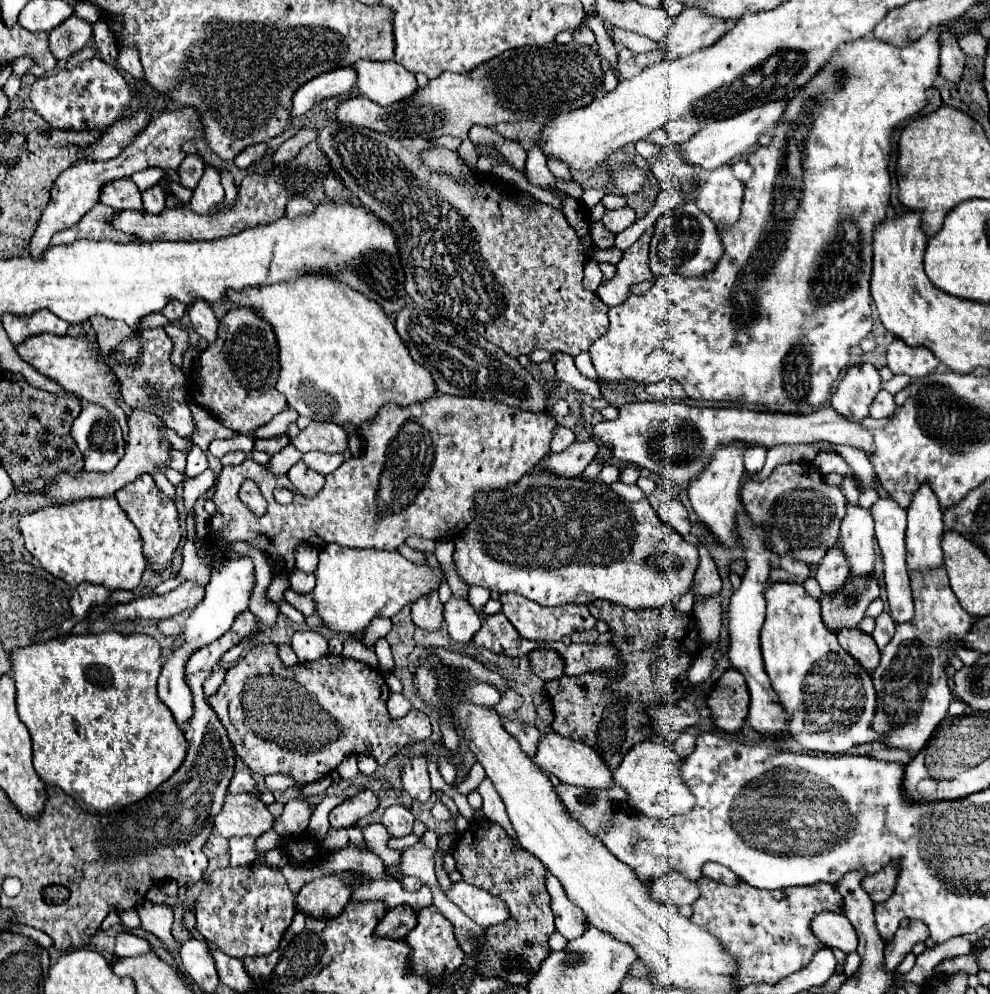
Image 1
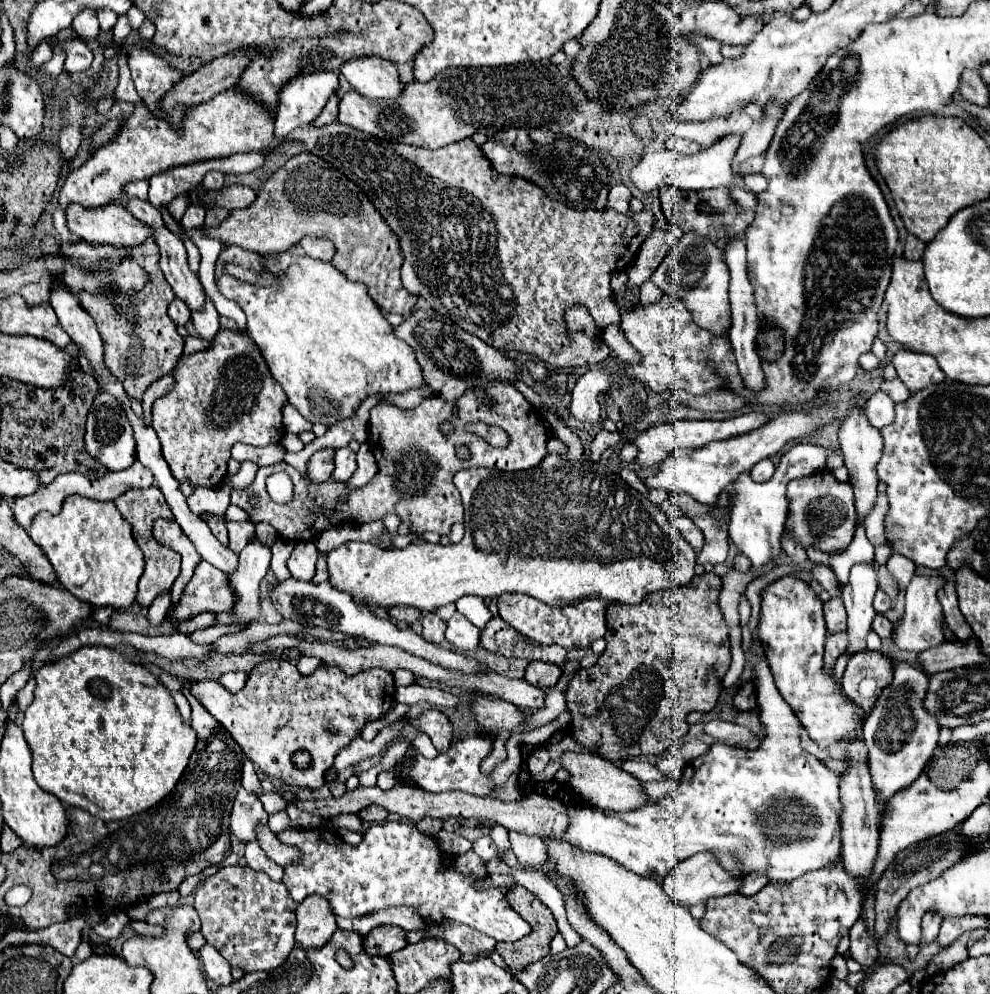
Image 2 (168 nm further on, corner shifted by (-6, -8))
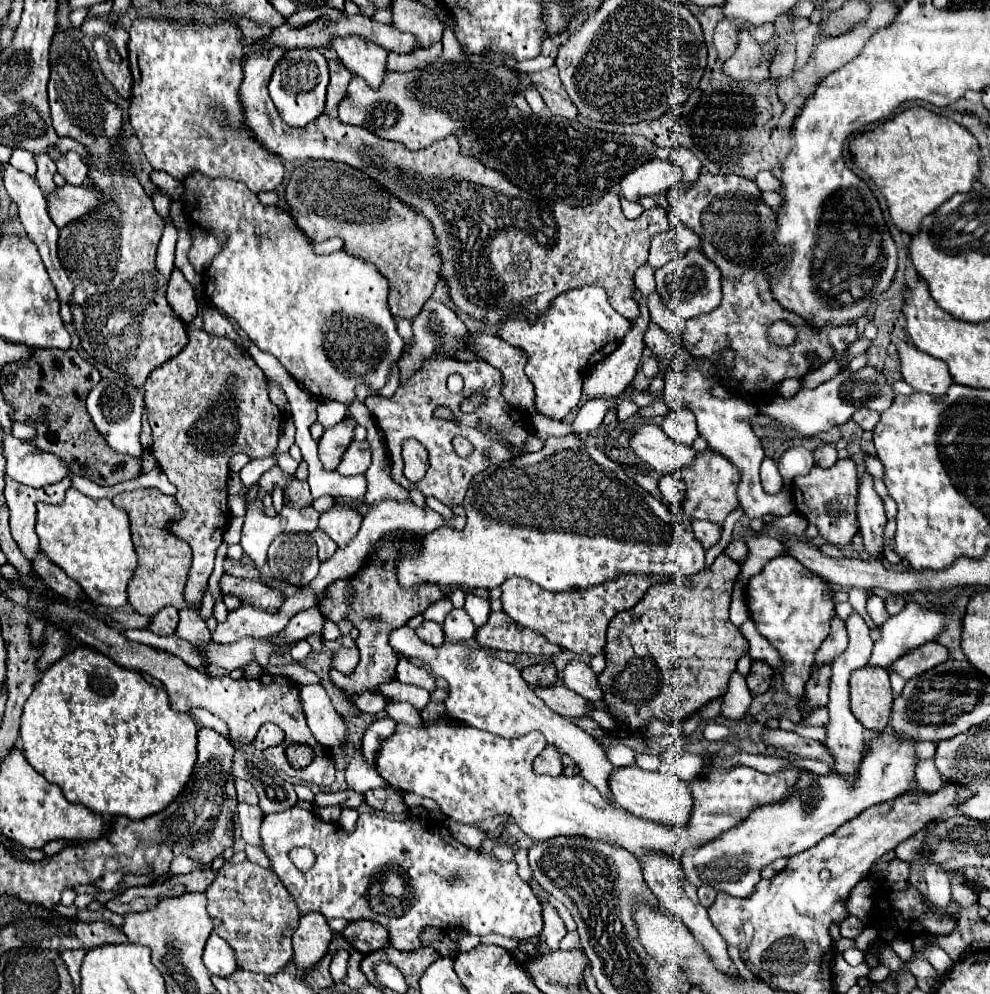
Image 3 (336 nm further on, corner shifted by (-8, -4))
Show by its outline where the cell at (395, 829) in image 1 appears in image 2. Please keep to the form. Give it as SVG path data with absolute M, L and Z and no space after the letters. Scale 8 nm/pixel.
M408 820L378 822L366 830L366 834L358 846L346 844L340 838L340 834L330 828L312 828L312 830L290 828L290 830L276 834L276 838L282 844L300 848L300 852L302 852L302 858L298 862L288 864L284 868L284 878L282 878L282 882L288 886L288 892L294 898L294 902L302 902L308 894L316 892L330 900L330 906L336 916L346 916L346 918L372 914L386 906L406 904L406 906L414 906L426 922L442 922L442 918L456 920L456 922L468 924L470 928L474 928L486 936L492 936L498 942L520 940L522 936L526 936L532 930L530 924L524 918L520 918L518 912L514 912L510 908L510 904L506 902L504 888L488 888L482 892L474 890L474 878L460 874L454 868L454 864L444 864L444 854L440 852L436 840L432 836L420 834L414 822L408 822Z

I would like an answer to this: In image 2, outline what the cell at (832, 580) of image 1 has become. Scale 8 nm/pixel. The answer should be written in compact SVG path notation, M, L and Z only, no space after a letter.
M834 596L828 602L824 602L824 618L830 632L846 630L846 608L840 596Z

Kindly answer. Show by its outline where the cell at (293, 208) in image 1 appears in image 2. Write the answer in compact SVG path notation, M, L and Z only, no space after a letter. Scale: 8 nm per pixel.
M302 238L300 240L300 248L304 250L304 254L308 254L310 258L318 258L324 262L330 262L334 256L334 244L328 242L326 238Z

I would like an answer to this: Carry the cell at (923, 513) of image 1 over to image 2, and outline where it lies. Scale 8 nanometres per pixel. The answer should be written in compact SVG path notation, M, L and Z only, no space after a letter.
M914 574L908 588L906 588L906 612L896 628L896 644L902 650L912 650L912 652L924 652L928 648L936 648L944 642L944 634L940 630L942 624L942 608L936 598L938 590L942 590L948 584L940 574Z

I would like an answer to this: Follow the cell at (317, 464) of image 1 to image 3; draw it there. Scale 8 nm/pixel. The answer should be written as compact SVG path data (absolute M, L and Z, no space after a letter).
M366 440L362 442L352 442L340 462L340 466L336 468L342 476L356 476L356 474L364 474L370 466L370 444Z

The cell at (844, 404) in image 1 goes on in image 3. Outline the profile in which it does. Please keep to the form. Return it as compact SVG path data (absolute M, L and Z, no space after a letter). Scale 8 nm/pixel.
M864 474L860 482L860 494L858 494L858 524L860 534L864 538L864 548L874 558L882 558L882 552L886 548L884 544L884 526L886 526L886 514L880 496L874 490L872 476Z

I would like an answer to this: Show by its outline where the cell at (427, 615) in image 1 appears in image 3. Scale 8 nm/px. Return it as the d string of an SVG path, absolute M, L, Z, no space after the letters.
M424 620L424 624L420 628L414 630L416 636L420 640L424 640L430 646L440 646L444 642L444 634L442 634L442 626L432 622L432 620Z

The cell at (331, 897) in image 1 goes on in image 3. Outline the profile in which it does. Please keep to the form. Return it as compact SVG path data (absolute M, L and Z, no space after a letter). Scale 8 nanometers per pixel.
M306 914L300 918L300 926L294 934L294 964L302 970L314 970L314 966L328 952L334 932L322 914Z

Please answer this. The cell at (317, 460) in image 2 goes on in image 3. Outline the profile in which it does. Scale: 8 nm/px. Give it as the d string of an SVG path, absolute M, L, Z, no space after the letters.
M344 418L334 428L328 428L322 434L322 438L318 442L318 454L320 454L320 460L326 470L336 470L346 448L354 440L354 428L356 428L356 420Z

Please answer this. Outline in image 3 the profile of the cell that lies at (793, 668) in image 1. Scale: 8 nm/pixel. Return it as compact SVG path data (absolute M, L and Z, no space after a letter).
M782 554L772 558L760 574L748 580L746 604L756 630L782 654L786 662L786 670L782 672L784 688L790 696L800 700L812 672L814 654L826 640L830 620L836 616L836 600L830 584L796 562L796 558Z

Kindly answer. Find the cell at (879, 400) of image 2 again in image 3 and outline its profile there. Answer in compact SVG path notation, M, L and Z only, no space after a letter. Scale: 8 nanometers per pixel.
M860 408L854 412L852 420L862 428L862 430L874 430L874 426L878 424L880 420L880 414L874 412L874 410L868 410L868 408Z

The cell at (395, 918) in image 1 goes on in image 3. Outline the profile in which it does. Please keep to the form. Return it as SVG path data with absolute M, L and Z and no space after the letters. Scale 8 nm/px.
M372 920L350 922L340 934L350 942L352 948L356 948L362 954L388 946L388 932L384 930L384 926Z

